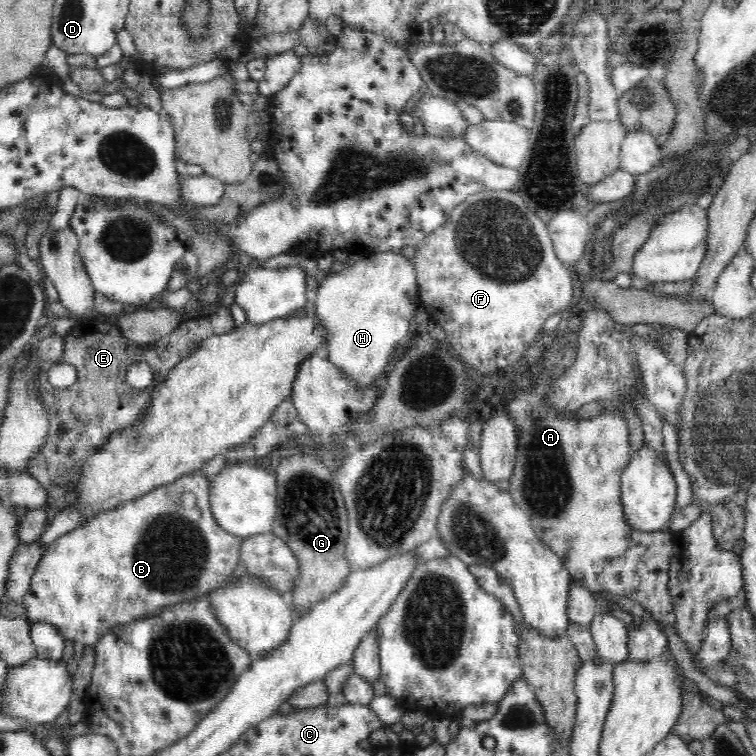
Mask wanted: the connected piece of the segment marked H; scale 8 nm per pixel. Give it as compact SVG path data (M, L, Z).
M400 251L376 252L365 255L358 264L337 267L336 272L328 273L327 277L319 282L313 299L319 324L327 331L323 353L331 363L346 373L348 379L352 379L360 387L384 378L394 346L408 334L410 320L421 304L414 268L413 261L402 256Z

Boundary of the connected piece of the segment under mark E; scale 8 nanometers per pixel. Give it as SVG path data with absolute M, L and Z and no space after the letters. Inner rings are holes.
M221 305L221 307L218 309L216 314L214 315L206 315L205 317L198 317L194 320L190 320L185 318L184 321L180 324L179 328L176 328L176 331L172 332L167 338L161 339L158 344L154 345L146 345L146 346L138 346L132 342L127 342L125 340L125 337L121 334L121 331L116 326L116 324L110 323L107 319L104 317L99 317L97 319L90 319L87 321L81 321L77 325L75 325L66 336L64 336L64 348L62 350L62 354L59 357L58 363L65 362L66 364L73 364L76 368L76 382L71 385L68 388L54 388L54 386L50 385L48 383L48 370L50 368L51 363L42 363L39 367L39 370L36 372L35 376L35 382L36 387L38 389L38 399L44 403L44 407L46 407L46 411L48 411L48 420L50 421L50 428L48 430L48 440L42 444L42 448L32 458L30 458L30 463L27 465L27 468L24 470L24 472L32 475L43 487L48 491L48 500L46 500L46 504L44 504L44 507L46 507L46 513L48 513L48 518L52 521L54 516L60 512L60 510L64 510L66 506L69 505L69 501L64 498L52 498L49 496L49 490L47 488L52 484L52 480L56 478L56 456L58 456L58 469L59 472L63 472L62 475L66 477L66 481L70 481L70 483L74 483L75 486L78 486L78 480L80 480L80 472L83 471L83 467L86 465L88 456L92 456L94 452L98 451L106 442L108 442L108 438L110 438L110 435L114 432L118 432L120 430L124 430L125 428L130 428L130 426L134 426L134 424L138 424L138 420L141 420L142 416L146 414L146 406L150 406L150 394L152 394L152 390L154 390L155 386L158 386L159 384L162 384L167 377L167 374L178 364L179 362L182 362L189 354L192 354L201 344L202 341L205 338L211 337L212 335L222 335L226 334L228 332L232 332L235 327L234 318L232 318L232 314L230 313L230 308L226 307L225 305ZM134 362L147 362L148 365L152 368L153 372L153 381L151 384L144 388L144 389L133 389L130 387L128 383L126 383L126 370L128 370L128 366L130 364L134 364Z

